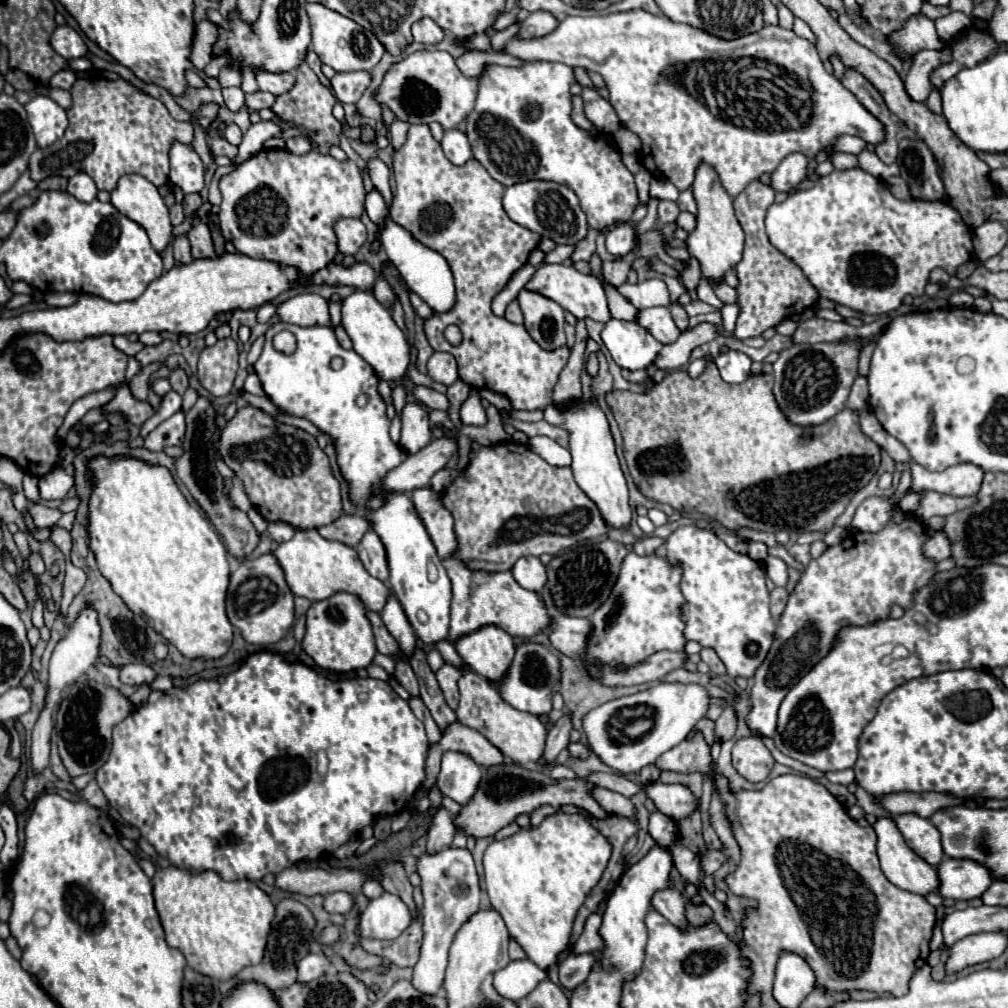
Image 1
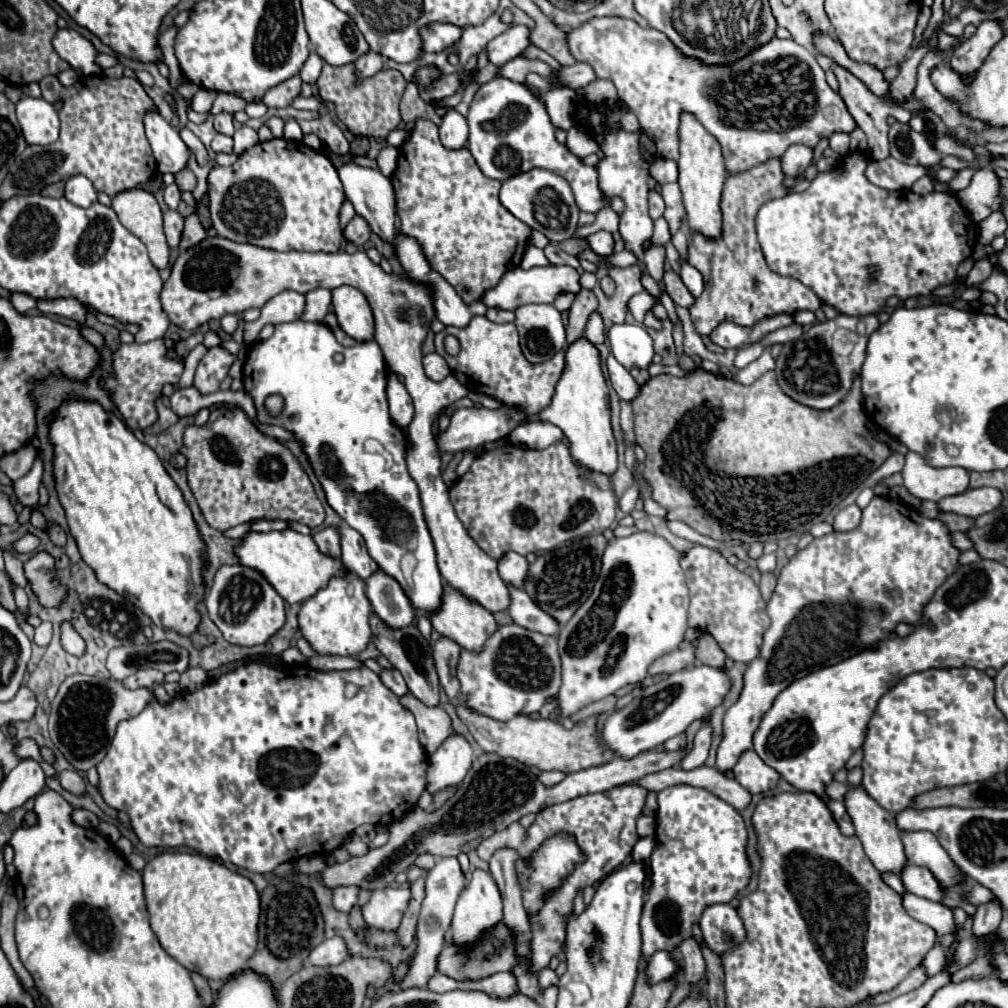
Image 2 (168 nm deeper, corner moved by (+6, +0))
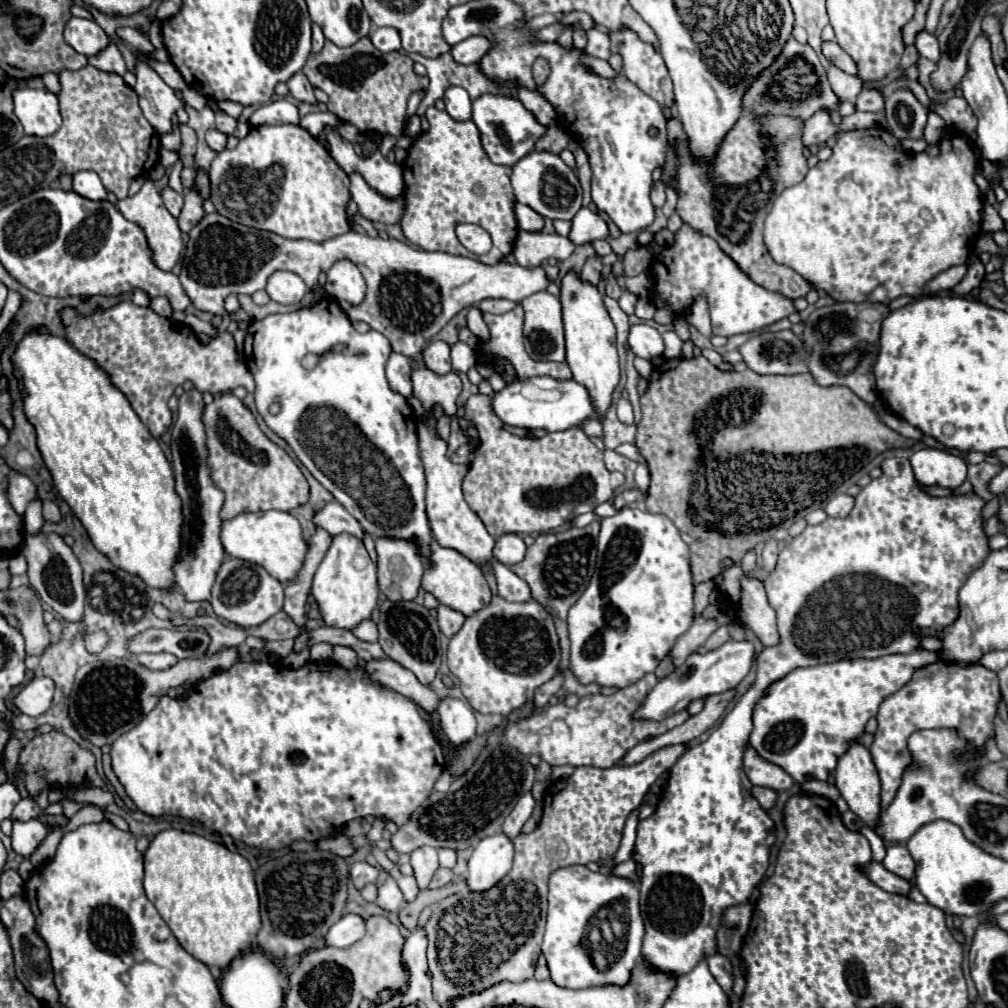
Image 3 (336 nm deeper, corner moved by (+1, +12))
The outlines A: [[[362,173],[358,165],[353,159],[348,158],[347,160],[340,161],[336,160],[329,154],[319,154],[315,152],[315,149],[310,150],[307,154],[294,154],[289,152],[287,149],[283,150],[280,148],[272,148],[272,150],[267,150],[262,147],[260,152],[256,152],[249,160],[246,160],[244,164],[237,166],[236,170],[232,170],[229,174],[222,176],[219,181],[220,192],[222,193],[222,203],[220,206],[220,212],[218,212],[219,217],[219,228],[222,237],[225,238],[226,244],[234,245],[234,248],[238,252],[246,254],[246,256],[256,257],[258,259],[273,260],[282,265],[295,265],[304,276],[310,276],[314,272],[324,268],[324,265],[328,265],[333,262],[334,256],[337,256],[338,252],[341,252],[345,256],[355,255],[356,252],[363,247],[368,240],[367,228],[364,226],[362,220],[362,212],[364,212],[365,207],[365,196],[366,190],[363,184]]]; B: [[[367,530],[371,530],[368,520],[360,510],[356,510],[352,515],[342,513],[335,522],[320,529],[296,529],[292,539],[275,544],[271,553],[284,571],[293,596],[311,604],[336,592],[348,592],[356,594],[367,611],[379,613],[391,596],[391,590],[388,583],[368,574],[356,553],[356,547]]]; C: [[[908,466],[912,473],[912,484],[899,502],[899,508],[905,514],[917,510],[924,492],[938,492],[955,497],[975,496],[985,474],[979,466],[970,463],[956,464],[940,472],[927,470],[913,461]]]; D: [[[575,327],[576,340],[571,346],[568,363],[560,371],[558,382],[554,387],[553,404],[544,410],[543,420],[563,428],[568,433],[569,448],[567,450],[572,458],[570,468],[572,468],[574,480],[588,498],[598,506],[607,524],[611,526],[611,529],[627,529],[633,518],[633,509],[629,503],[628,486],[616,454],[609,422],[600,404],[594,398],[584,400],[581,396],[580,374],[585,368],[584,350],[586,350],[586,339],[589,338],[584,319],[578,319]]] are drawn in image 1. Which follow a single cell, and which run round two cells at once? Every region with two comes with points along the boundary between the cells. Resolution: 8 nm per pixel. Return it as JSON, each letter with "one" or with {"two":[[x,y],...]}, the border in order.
{"A":{"two":[[359,219],[353,217],[343,218],[334,225],[337,249],[339,251]]},"B":{"two":[[317,529],[323,537],[341,541],[355,549]]},"C":"one","D":{"two":[[581,396],[570,399],[562,405],[553,404]]}}

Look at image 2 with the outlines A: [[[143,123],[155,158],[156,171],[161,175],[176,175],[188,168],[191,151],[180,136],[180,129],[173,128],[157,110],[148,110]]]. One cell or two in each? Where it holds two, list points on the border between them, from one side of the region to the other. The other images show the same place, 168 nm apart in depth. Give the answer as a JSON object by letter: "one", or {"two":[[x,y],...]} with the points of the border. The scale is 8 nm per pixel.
{"A":"one"}

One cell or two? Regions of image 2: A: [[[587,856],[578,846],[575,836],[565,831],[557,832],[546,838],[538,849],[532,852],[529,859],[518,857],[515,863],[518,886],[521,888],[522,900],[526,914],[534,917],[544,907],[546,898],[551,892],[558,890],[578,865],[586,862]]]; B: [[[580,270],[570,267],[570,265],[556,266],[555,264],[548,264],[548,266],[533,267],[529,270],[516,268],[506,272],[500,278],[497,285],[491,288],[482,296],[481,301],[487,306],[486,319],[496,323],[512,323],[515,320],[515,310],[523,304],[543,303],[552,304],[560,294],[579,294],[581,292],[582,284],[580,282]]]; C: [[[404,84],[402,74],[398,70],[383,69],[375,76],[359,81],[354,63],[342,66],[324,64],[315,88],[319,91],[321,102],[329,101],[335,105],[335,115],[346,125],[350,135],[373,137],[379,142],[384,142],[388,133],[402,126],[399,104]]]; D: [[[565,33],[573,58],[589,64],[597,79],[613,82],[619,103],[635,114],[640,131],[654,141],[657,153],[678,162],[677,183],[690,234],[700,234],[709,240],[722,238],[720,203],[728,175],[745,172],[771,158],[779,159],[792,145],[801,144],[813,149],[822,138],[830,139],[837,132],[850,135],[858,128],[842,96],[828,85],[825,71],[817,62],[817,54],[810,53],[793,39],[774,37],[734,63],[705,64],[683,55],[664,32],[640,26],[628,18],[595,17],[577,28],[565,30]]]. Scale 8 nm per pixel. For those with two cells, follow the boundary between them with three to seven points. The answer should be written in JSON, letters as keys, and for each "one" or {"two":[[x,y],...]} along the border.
{"A":"one","B":{"two":[[488,308],[501,307],[514,311]]},"C":"one","D":{"two":[[677,160],[680,117],[685,112],[690,112],[719,143],[724,169],[728,174]]}}

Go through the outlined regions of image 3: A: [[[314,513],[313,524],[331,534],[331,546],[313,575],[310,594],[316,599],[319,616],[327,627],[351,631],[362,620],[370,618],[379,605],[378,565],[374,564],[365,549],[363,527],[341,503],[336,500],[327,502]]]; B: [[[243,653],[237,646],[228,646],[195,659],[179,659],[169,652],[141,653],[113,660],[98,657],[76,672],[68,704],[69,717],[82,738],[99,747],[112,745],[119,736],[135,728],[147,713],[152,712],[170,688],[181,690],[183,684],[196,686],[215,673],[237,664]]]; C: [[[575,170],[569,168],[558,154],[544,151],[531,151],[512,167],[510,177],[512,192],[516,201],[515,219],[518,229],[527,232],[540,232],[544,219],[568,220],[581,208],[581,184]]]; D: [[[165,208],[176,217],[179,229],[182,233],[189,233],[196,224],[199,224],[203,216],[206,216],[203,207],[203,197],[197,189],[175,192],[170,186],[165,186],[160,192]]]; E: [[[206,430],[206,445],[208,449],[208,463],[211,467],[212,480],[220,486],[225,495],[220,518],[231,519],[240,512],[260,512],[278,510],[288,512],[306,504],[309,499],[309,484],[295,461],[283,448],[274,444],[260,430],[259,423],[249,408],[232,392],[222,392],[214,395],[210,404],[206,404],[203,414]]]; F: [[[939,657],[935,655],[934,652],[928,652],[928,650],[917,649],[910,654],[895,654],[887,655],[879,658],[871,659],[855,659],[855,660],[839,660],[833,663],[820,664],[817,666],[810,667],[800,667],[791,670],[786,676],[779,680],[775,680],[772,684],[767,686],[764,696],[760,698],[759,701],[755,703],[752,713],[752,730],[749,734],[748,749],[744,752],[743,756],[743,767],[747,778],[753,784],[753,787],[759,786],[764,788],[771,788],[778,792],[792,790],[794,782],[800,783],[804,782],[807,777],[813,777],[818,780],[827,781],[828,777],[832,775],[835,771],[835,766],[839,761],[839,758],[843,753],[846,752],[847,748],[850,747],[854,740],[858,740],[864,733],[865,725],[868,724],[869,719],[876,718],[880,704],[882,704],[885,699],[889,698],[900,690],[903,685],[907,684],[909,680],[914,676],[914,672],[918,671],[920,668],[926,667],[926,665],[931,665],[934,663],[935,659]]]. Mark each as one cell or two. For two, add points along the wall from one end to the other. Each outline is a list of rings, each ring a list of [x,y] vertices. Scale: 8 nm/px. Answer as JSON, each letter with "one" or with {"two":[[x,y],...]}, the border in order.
{"A":{"two":[[331,535],[346,531],[361,539]]},"B":{"two":[[135,656],[140,663],[153,670],[166,669],[180,659]]},"C":{"two":[[516,201],[528,205],[543,219]]},"D":{"two":[[183,192],[182,206],[175,216]]},"E":"one","F":{"two":[[748,747],[753,748],[768,761],[776,763],[794,781]]}}

